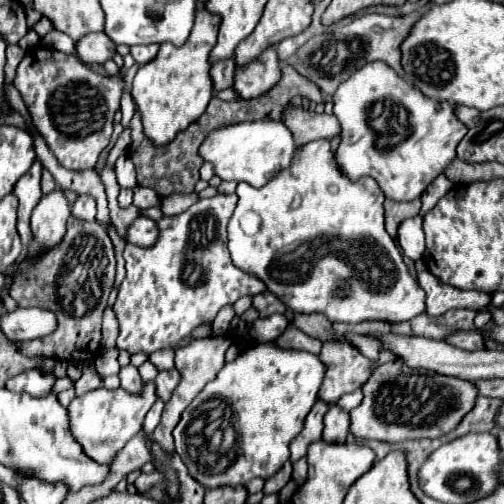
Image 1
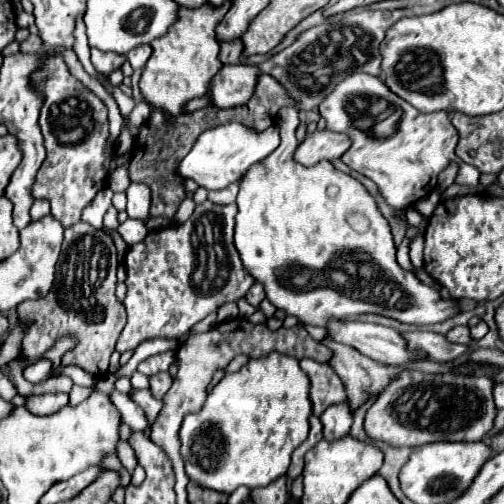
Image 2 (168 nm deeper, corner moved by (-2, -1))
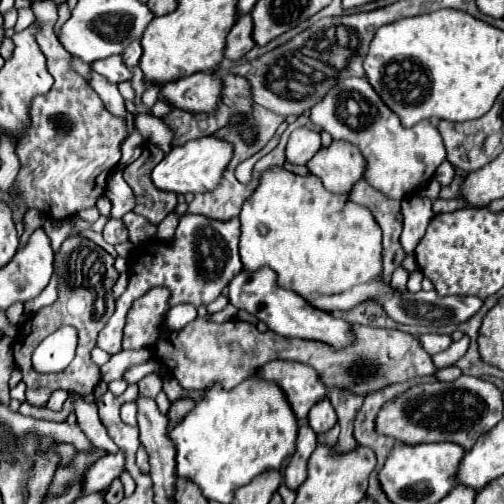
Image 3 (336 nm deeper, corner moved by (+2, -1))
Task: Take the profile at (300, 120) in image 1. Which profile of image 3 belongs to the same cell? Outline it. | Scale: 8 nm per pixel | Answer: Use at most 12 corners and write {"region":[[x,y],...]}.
{"region":[[333,141],[307,167],[331,193],[351,193],[367,161]]}

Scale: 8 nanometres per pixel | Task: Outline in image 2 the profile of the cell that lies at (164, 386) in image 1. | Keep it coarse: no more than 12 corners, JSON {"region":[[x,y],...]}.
{"region":[[157,373],[151,377],[151,393],[157,399],[169,391],[173,377]]}

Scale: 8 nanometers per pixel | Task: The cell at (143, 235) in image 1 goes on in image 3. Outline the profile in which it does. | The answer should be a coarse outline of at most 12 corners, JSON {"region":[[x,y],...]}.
{"region":[[111,217],[103,239],[111,245],[127,241],[123,221]]}

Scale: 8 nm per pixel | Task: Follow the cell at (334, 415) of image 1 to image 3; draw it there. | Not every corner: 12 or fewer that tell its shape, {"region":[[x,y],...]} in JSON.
{"region":[[327,397],[311,407],[309,425],[327,433],[337,423]]}

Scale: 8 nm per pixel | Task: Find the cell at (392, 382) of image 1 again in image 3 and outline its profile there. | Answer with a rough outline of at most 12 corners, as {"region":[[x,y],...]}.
{"region":[[461,375],[389,401],[377,431],[469,451],[503,419],[501,391]]}

